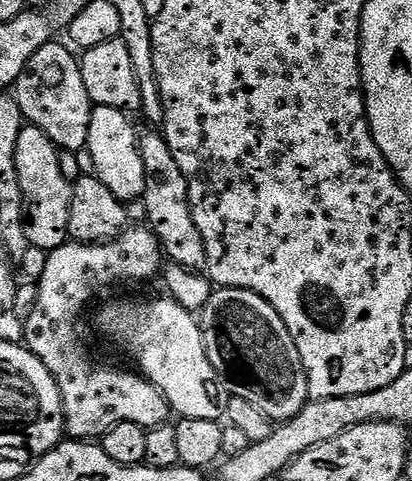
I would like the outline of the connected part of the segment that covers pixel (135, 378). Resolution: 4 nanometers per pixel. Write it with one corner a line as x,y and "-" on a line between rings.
145,226
134,227
122,232
109,243
76,243
67,241
63,247
45,256
42,276
38,279
38,296
34,308
24,319
24,343
35,357
52,373
62,398
62,418
64,431
74,441
98,441
116,425
131,423
144,428
160,427
171,418
170,402
152,385
145,375
137,370
125,371
110,363
101,363
90,352
90,339
86,336
86,310
97,299
102,299
113,287
126,287
129,283
146,283
149,279
159,278
164,267
164,252
153,231

